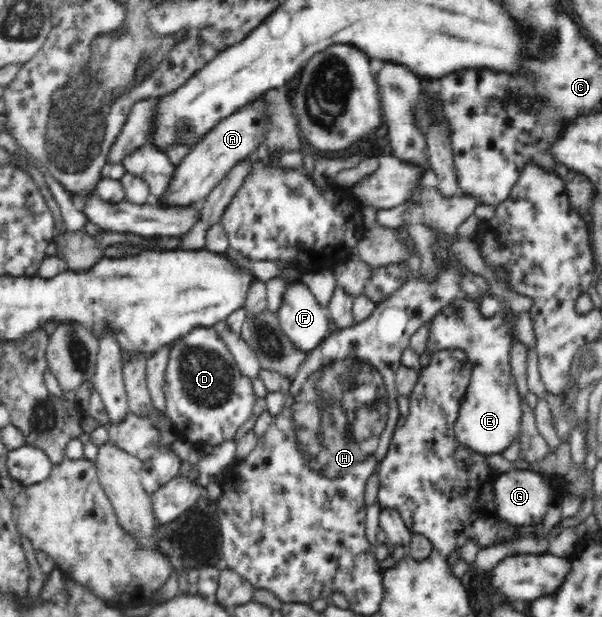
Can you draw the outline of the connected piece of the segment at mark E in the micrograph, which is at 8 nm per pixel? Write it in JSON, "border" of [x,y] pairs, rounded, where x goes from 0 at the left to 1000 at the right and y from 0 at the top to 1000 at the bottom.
{"border":[[[766,478],[751,485],[746,494],[736,496],[736,501],[714,519],[708,571],[723,572],[733,566],[767,566],[774,571],[784,588],[784,611],[754,687],[754,705],[757,715],[771,726],[816,737],[816,734],[839,731],[857,715],[867,682],[867,648],[849,598],[849,574],[846,574],[849,572],[849,536],[839,524],[839,511],[827,506],[817,514],[806,514],[799,509],[796,494],[776,480]]]}

